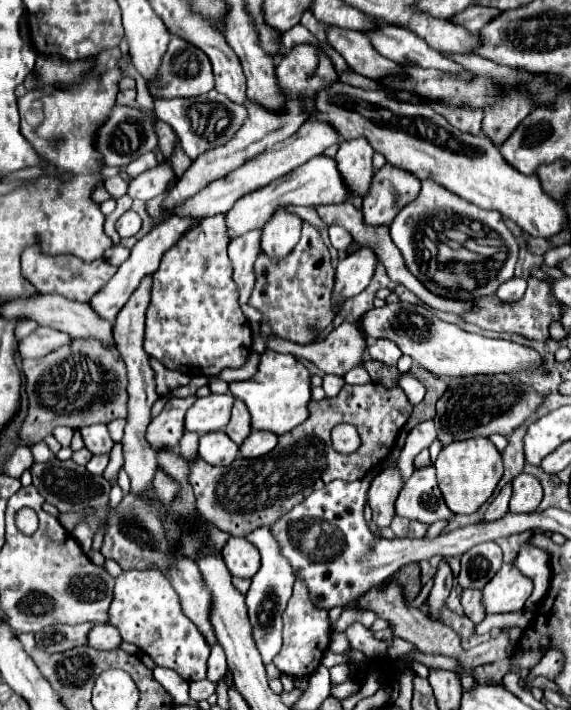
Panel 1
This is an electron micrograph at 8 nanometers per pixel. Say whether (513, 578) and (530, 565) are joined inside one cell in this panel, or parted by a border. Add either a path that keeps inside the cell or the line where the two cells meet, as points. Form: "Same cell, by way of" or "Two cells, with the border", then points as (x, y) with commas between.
Two cells, with the border (514, 564), (521, 570), (521, 573), (523, 573), (523, 575), (526, 575), (533, 582), (533, 590), (531, 596), (526, 601), (524, 607)

